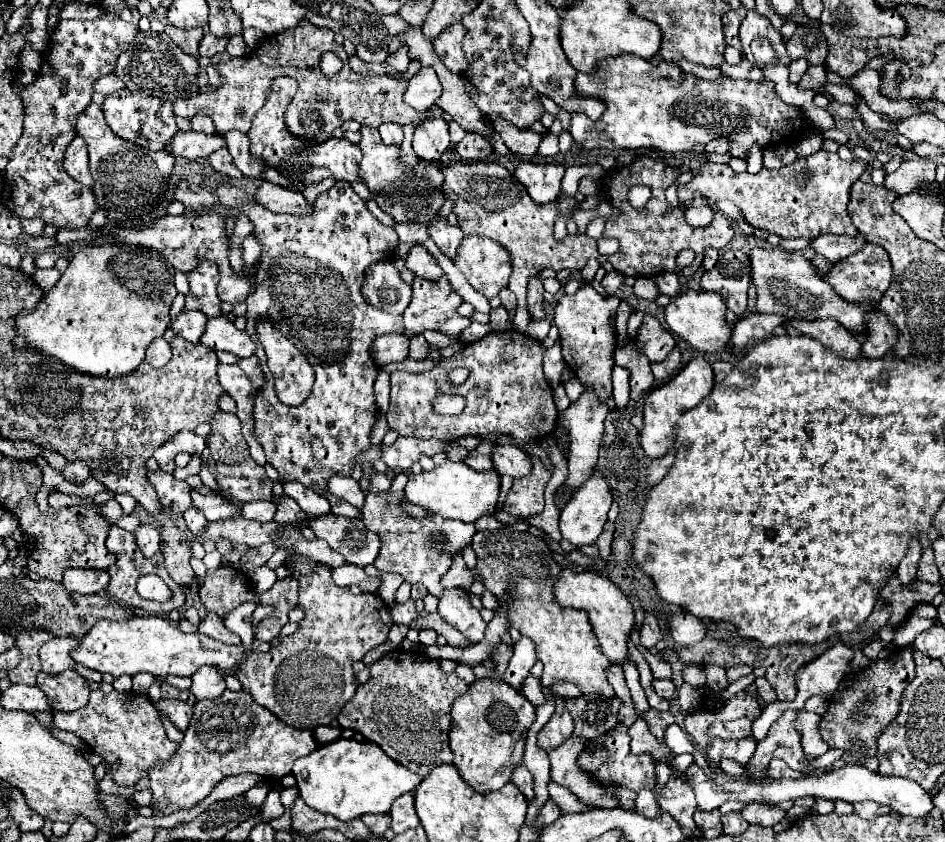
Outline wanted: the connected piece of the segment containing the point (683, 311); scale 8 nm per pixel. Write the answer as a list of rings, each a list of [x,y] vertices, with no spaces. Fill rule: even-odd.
[[[687,289],[665,307],[665,321],[669,329],[681,339],[685,339],[693,349],[701,353],[717,353],[725,349],[733,331],[733,325],[725,319],[725,313],[727,313],[727,307],[721,295]]]

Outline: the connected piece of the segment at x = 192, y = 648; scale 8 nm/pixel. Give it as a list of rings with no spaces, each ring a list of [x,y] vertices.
[[[137,615],[127,623],[115,621],[97,621],[89,635],[81,637],[81,645],[71,651],[77,663],[95,669],[99,673],[111,673],[113,677],[119,675],[137,675],[137,673],[151,673],[155,677],[191,677],[203,665],[219,669],[223,673],[235,671],[241,659],[245,657],[245,647],[241,645],[225,645],[217,639],[211,639],[199,631],[183,633],[169,619],[157,615]]]

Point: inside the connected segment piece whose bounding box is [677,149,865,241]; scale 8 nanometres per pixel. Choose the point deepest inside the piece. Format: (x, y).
(808, 198)

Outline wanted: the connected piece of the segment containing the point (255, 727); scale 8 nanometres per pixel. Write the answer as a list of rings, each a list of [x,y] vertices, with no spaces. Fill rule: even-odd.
[[[225,691],[217,699],[197,701],[193,707],[191,725],[173,755],[165,763],[157,763],[149,771],[153,815],[171,815],[185,807],[195,807],[215,783],[229,775],[259,773],[263,777],[281,779],[291,773],[295,759],[309,755],[315,749],[313,731],[295,729],[279,721],[265,707],[257,705],[245,691]]]

